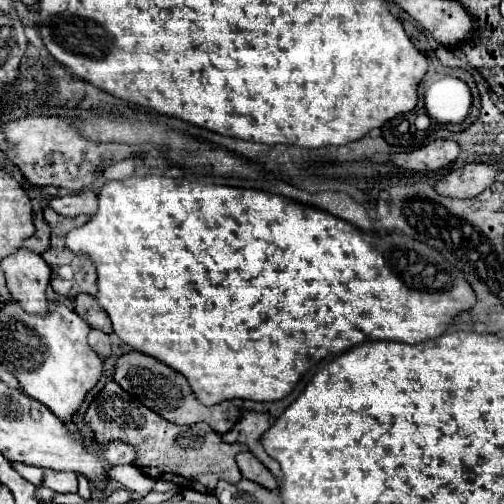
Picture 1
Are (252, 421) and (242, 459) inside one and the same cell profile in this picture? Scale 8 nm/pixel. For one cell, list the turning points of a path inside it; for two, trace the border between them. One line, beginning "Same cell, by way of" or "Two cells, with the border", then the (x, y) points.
Two cells, with the border (248, 451), (251, 451), (276, 476), (276, 479), (279, 482)

